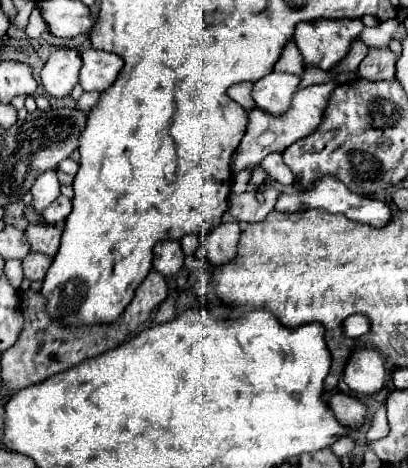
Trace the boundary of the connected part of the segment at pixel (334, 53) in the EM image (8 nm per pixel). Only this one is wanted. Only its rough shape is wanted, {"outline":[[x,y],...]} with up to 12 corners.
{"outline":[[359,19],[299,23],[305,65],[327,71],[349,53]]}

